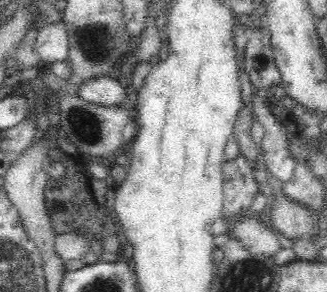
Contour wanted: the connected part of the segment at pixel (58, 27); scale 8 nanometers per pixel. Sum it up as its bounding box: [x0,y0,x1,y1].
[35,21,67,65]

